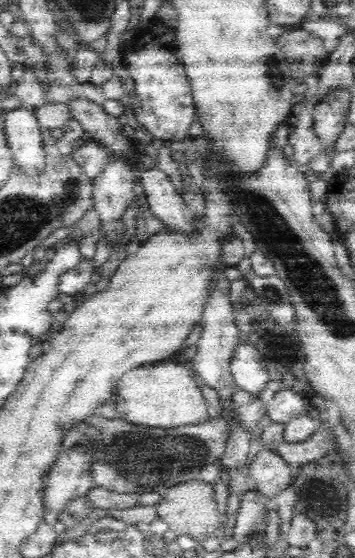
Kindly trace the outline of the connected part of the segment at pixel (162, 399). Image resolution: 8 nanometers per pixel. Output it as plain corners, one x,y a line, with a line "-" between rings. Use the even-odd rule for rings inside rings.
182,360
156,363
128,371
118,382
115,394
118,417
134,425
174,429
211,419
201,388
196,385
192,373
182,366

